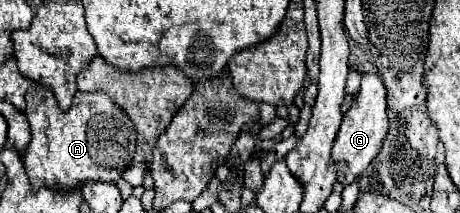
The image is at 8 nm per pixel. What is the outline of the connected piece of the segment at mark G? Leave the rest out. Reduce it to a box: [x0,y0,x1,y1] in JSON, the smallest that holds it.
[333,73,389,187]

